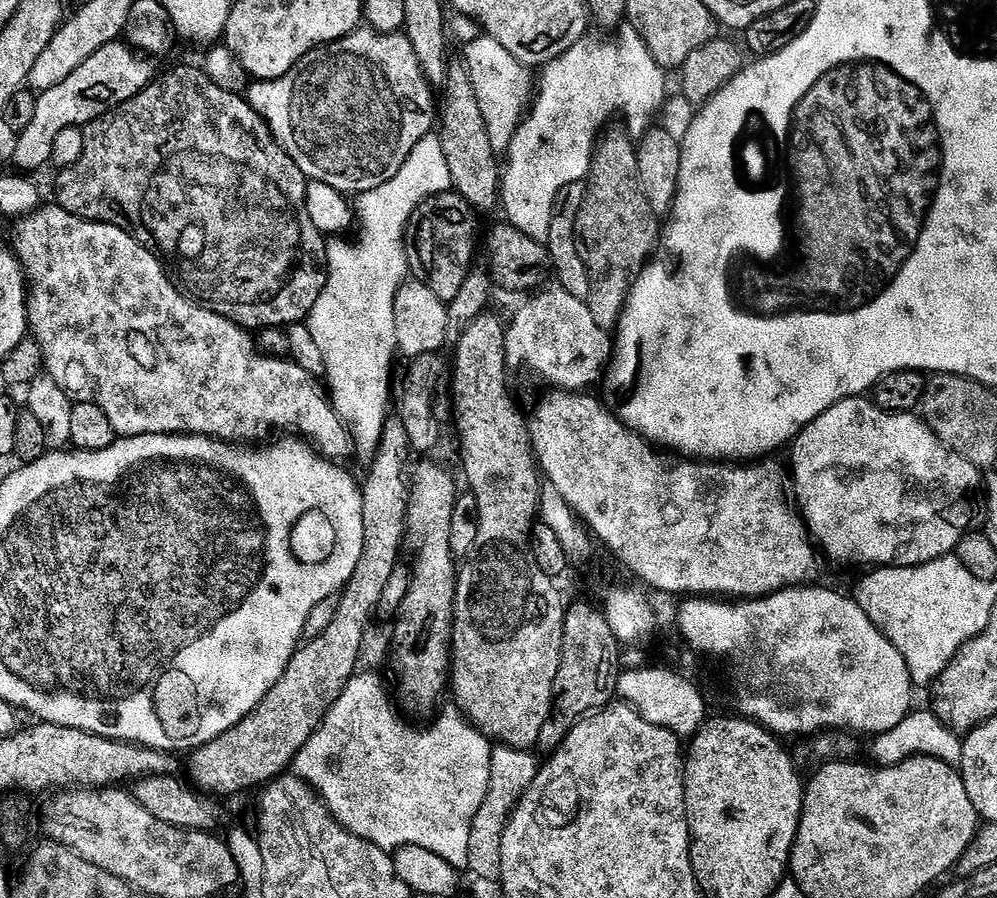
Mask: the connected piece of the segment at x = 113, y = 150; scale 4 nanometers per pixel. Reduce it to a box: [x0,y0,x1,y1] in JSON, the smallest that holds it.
[55,67,329,330]

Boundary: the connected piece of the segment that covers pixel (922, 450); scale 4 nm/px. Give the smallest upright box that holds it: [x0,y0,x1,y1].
[790,396,981,568]

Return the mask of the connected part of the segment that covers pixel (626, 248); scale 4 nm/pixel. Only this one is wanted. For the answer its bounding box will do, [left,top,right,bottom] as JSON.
[574,128,662,330]

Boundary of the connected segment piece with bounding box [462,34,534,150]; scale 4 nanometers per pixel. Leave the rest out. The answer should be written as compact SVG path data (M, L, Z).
M482 34L476 41L467 44L463 51L463 63L467 64L468 71L474 74L478 106L482 106L482 114L488 123L492 144L497 150L507 149L533 99L534 76L532 80L531 74L528 73L531 71L520 64L518 58L510 54L510 50L505 50L502 42L487 34Z

